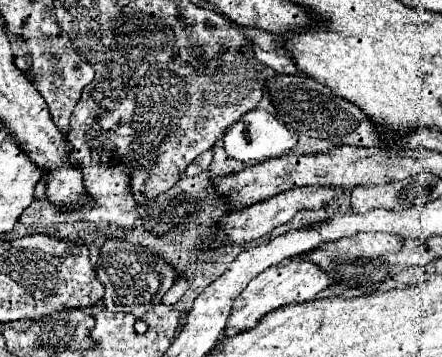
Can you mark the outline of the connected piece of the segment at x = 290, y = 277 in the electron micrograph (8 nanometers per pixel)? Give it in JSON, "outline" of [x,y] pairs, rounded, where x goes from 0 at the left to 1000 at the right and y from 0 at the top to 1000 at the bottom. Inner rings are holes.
{"outline":[[[656,725],[647,737],[629,737],[629,742],[611,748],[611,754],[602,754],[579,782],[570,782],[561,793],[561,804],[538,826],[538,838],[529,838],[525,877],[520,877],[516,905],[507,916],[507,944],[529,944],[529,938],[538,938],[548,927],[575,922],[602,877],[615,877],[615,871],[624,871],[633,860],[701,843],[710,826],[719,826],[729,810],[742,810],[751,793],[756,793],[751,770],[733,765],[729,754],[719,754],[719,742],[710,742],[701,731]]]}

